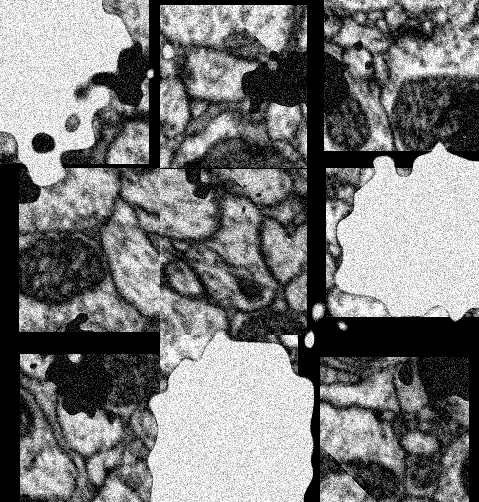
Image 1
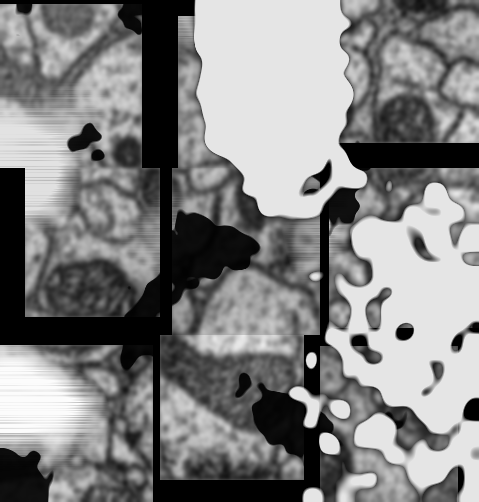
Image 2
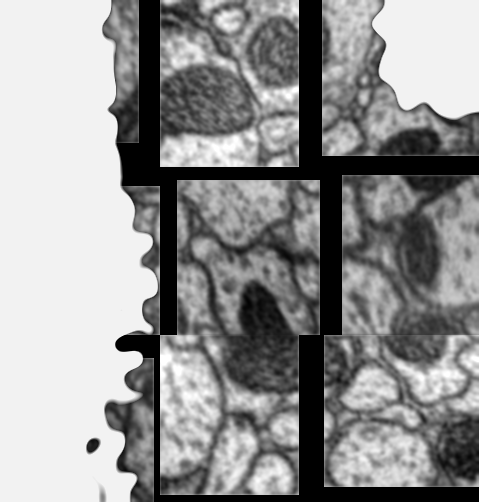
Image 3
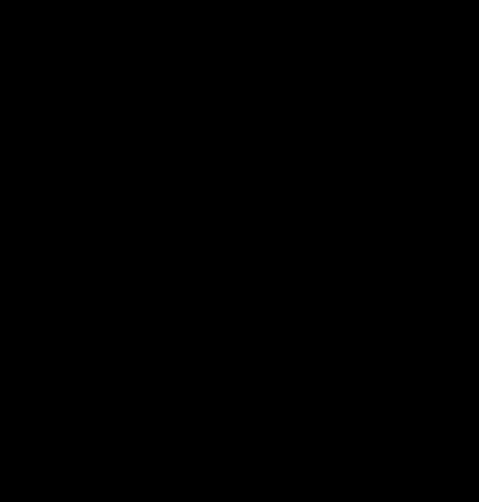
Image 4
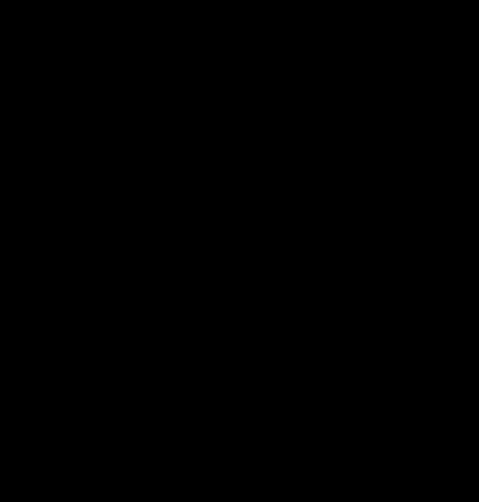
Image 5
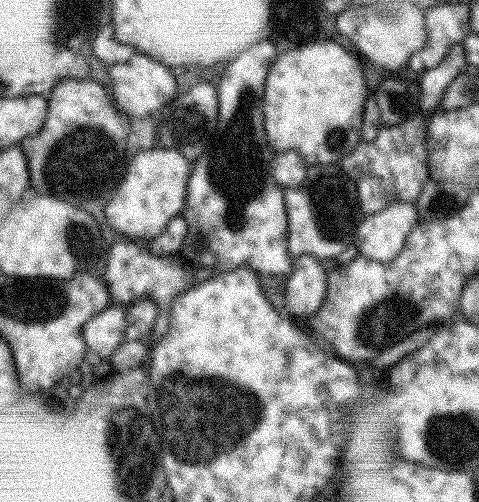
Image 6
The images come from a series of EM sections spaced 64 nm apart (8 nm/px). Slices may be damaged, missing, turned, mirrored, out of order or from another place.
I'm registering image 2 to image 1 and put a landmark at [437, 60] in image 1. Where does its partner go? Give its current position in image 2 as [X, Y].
[215, 429]

